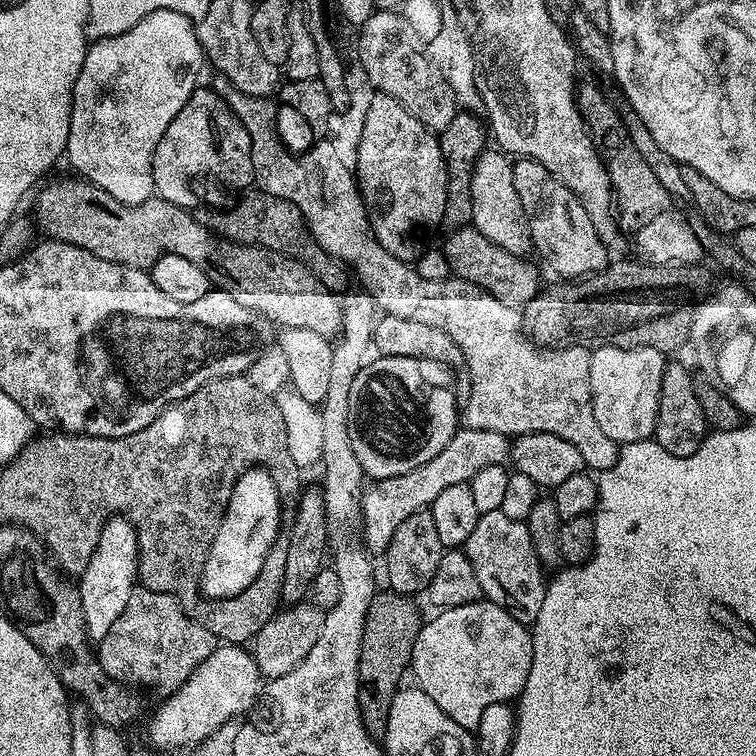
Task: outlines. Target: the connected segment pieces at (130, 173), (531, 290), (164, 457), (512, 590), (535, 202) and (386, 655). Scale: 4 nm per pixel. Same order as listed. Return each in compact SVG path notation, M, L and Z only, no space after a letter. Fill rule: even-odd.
M160 10L145 14L141 20L137 20L133 28L125 29L117 36L101 37L95 42L89 43L88 53L82 62L82 70L74 82L72 91L72 113L70 114L70 138L66 149L66 160L72 163L73 173L79 174L89 184L97 184L110 198L118 198L118 202L123 204L141 204L153 199L156 187L154 186L154 174L152 173L152 159L154 150L158 142L162 142L162 134L166 134L166 126L174 122L174 114L186 106L186 102L191 98L201 83L199 72L206 68L204 47L200 45L200 40L196 36L196 24L187 16L172 10Z
M475 226L455 229L449 236L452 237L442 244L442 249L451 264L451 271L459 279L478 285L494 298L498 298L498 302L506 302L506 306L511 308L523 309L541 291L540 276L530 261L523 260L520 257L523 255L511 248L492 244Z
M247 375L227 376L226 378L206 381L202 386L198 386L198 390L194 390L194 394L177 400L176 403L165 408L162 414L158 414L158 418L154 418L154 422L150 422L150 426L146 426L134 434L126 434L118 438L85 436L83 434L48 434L46 437L38 440L39 438L33 439L17 455L17 458L20 459L20 466L40 466L40 482L56 482L56 496L82 496L82 504L84 504L86 510L108 508L109 518L115 517L117 514L123 514L129 523L136 528L137 542L139 544L138 580L143 587L162 592L179 603L181 608L191 610L190 615L193 619L216 636L217 641L223 642L228 646L244 646L255 640L258 630L262 630L262 626L266 626L266 622L270 622L270 618L276 615L282 604L280 595L282 594L282 582L286 578L288 542L284 538L277 538L273 542L270 546L270 554L266 554L266 562L262 562L262 570L258 570L258 578L254 578L254 582L250 582L250 586L246 586L246 590L242 590L242 594L231 596L225 600L210 600L205 599L201 595L200 590L200 575L204 569L206 558L210 554L210 546L214 542L214 534L218 534L218 526L222 522L224 512L228 508L230 494L243 472L248 472L252 468L264 469L265 472L272 476L272 481L276 483L276 490L280 495L280 499L284 502L288 502L288 500L289 502L295 501L302 491L302 483L300 484L302 469L296 465L294 458L290 458L290 446L286 446L286 426L282 422L282 410L278 410L276 401L271 395L268 395L258 386L252 385Z
M504 510L480 513L478 522L462 550L470 558L474 574L478 574L478 586L483 599L502 606L506 614L526 626L531 626L538 618L538 610L542 610L546 572L534 550L527 523L523 519L515 520L506 513Z
M517 159L512 165L514 190L522 202L522 210L528 215L528 235L532 238L532 248L540 251L540 256L560 275L560 278L583 278L593 273L603 272L609 263L610 256L604 249L602 233L595 228L590 214L583 209L582 202L558 179L546 170L546 167L533 160Z
M391 590L377 591L375 598L370 602L370 610L366 610L366 622L362 630L362 642L360 643L360 657L358 658L358 678L360 679L360 717L366 726L366 730L373 738L382 738L386 734L386 726L390 722L390 706L394 702L396 693L402 687L404 672L409 671L412 662L414 642L418 638L422 627L420 620L420 608L417 601L410 596L404 596L400 592Z

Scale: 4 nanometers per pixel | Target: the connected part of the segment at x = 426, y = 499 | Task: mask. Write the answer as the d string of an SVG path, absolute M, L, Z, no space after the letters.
M464 426L457 431L456 437L448 443L446 450L430 458L430 462L401 476L369 483L362 492L362 540L367 551L372 554L387 552L390 538L394 538L394 530L398 530L398 526L402 526L402 522L406 522L410 514L425 511L432 505L434 498L438 498L438 494L446 490L446 486L467 484L474 478L474 474L478 474L478 470L482 470L482 466L504 464L509 456L509 437L494 430L474 430Z

